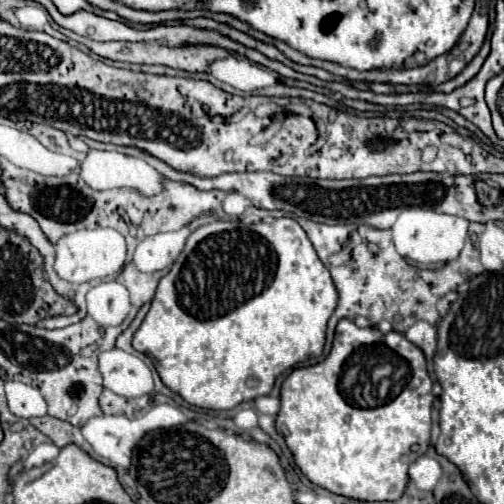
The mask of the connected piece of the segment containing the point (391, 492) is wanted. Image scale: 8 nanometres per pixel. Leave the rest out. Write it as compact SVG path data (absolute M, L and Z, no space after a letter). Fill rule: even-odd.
M341 319L335 331L335 341L331 347L331 353L327 355L325 361L313 365L313 367L299 367L293 369L291 375L283 381L281 385L281 411L277 415L277 431L285 437L287 447L291 449L295 463L299 465L299 469L319 487L337 493L337 495L345 495L345 497L353 497L353 499L361 499L361 501L395 501L405 493L405 487L409 483L409 463L413 461L415 453L411 453L411 445L417 443L419 445L419 453L423 455L429 447L431 441L431 409L433 409L433 381L429 377L427 371L427 361L425 355L421 353L421 349L417 349L417 345L413 345L411 341L407 341L407 337L403 333L397 331L389 331L389 333L381 333L375 327L357 327L351 319Z

